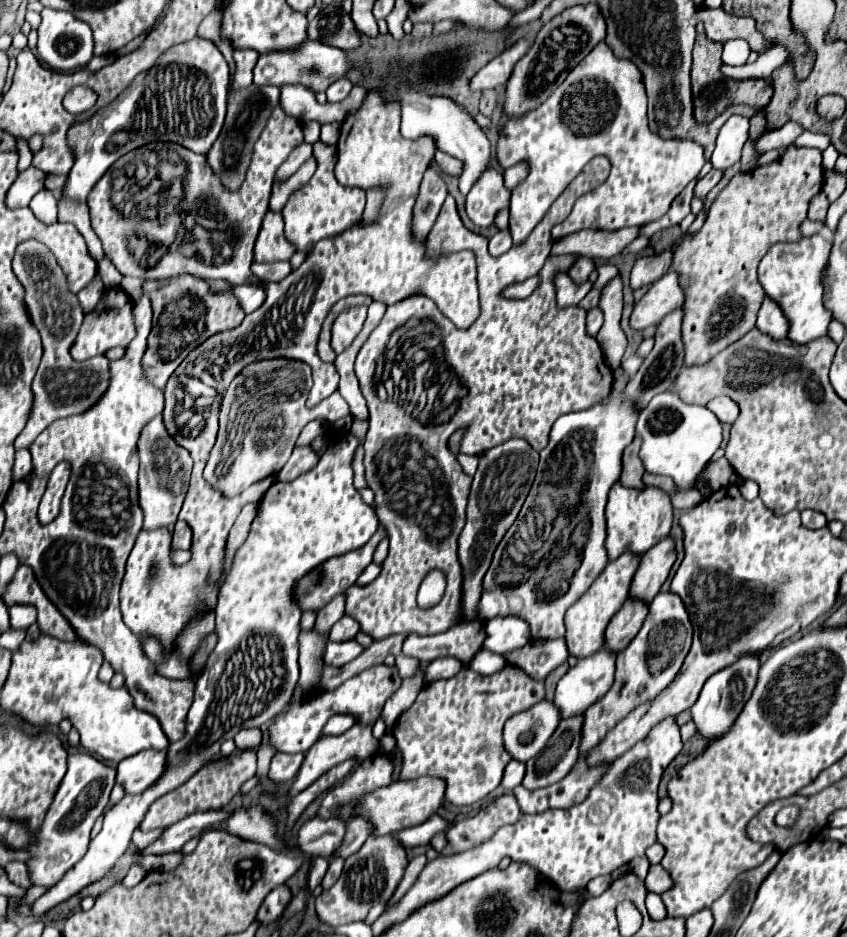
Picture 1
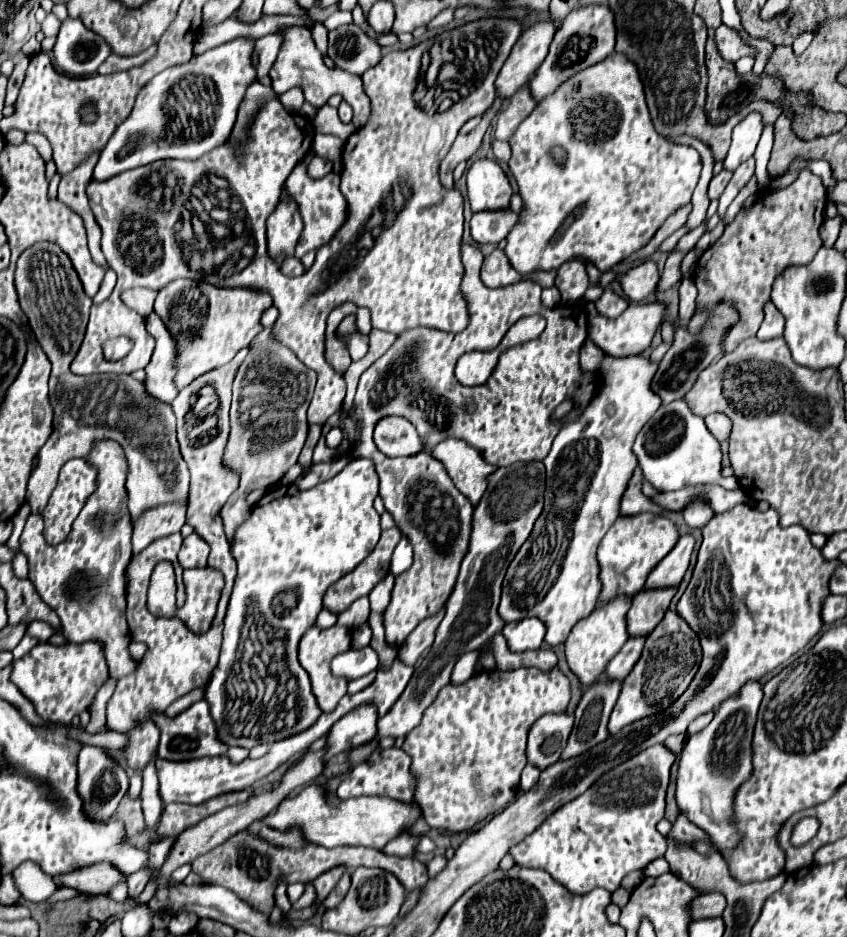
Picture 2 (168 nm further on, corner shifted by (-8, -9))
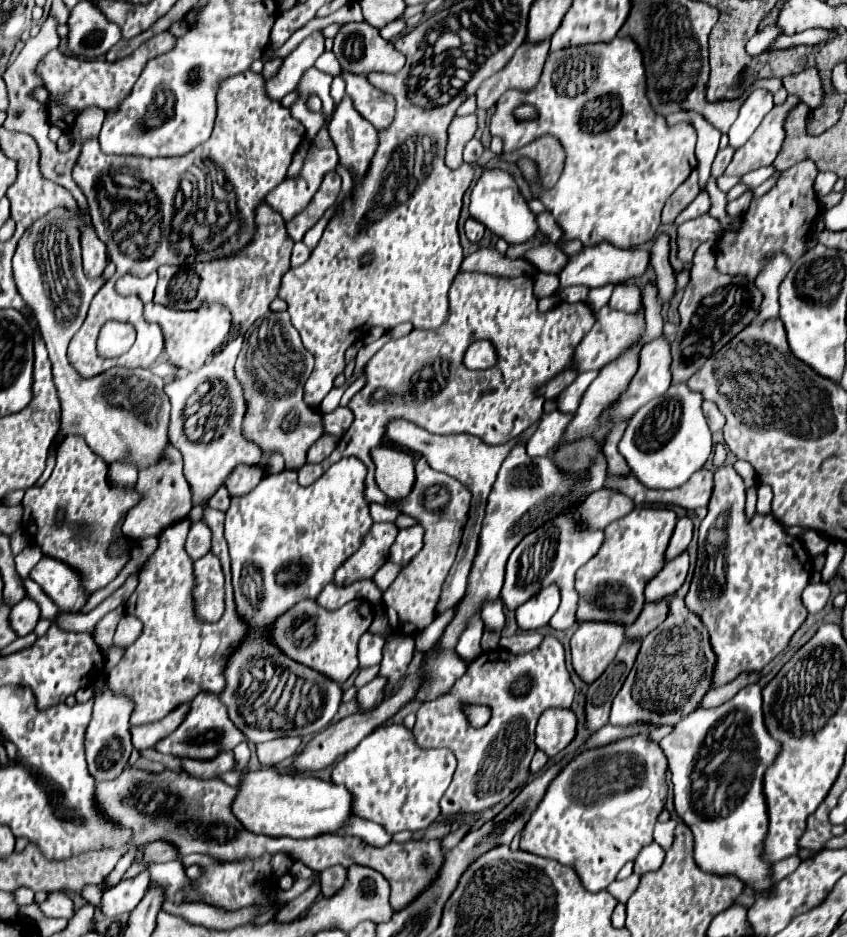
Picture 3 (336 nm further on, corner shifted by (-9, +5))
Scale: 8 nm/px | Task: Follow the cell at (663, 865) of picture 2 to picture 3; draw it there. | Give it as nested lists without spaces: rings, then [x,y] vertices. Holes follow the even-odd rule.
[[[651,842],[635,858],[635,872],[645,874],[645,872],[659,870],[659,866],[663,864],[663,858],[665,858],[665,850],[657,842]]]

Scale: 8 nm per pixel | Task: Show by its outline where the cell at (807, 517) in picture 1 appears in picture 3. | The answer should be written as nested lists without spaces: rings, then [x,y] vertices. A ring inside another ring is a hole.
[[[809,530],[809,532],[805,532],[803,536],[803,546],[807,548],[807,552],[811,554],[811,556],[815,556],[815,554],[819,554],[819,552],[825,552],[825,548],[827,548],[827,544],[829,544],[829,540],[821,534],[821,532],[815,532],[815,530]]]

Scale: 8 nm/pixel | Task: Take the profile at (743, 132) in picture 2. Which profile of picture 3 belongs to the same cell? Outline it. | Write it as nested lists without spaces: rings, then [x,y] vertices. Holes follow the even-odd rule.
[[[753,90],[749,98],[743,102],[737,120],[729,130],[729,146],[735,150],[741,148],[757,130],[761,120],[771,112],[771,108],[773,108],[773,96],[767,90]]]

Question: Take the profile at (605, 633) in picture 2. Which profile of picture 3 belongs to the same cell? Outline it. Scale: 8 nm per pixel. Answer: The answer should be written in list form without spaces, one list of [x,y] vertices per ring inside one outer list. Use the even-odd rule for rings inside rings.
[[[581,622],[571,638],[571,656],[575,672],[591,684],[625,642],[625,626],[621,622]]]

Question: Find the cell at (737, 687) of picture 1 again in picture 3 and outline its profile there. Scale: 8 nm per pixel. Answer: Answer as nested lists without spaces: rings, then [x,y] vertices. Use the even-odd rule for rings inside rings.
[[[759,684],[745,686],[723,706],[701,714],[691,712],[661,740],[661,748],[671,770],[675,810],[695,836],[695,862],[701,870],[735,874],[743,882],[753,882],[753,890],[769,892],[775,882],[771,880],[771,864],[761,858],[761,844],[767,834],[763,774],[775,760],[779,742],[767,734],[763,724]]]

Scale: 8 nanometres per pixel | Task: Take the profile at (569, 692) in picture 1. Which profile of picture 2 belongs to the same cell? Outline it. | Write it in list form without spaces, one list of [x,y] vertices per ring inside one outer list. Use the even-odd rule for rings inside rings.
[[[634,636],[628,638],[628,642],[622,646],[622,650],[610,660],[606,672],[602,674],[602,678],[612,678],[612,680],[622,680],[638,662],[642,648],[644,648],[646,638],[644,636]]]

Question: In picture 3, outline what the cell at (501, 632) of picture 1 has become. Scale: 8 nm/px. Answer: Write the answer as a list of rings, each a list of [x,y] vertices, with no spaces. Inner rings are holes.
[[[547,586],[547,590],[541,590],[531,602],[525,602],[515,610],[515,618],[521,630],[539,630],[549,624],[551,616],[555,614],[559,606],[559,588]]]

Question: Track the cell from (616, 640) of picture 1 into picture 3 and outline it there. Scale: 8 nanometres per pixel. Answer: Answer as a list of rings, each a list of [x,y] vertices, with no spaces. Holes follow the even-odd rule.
[[[683,552],[681,556],[677,556],[675,560],[667,562],[663,566],[663,570],[647,582],[645,586],[645,602],[661,602],[669,596],[673,596],[681,584],[685,582],[689,570],[689,556],[687,552]]]

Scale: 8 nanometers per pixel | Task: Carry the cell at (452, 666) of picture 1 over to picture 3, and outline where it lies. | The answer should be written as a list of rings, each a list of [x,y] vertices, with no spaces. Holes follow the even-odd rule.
[[[475,618],[469,622],[465,634],[461,634],[461,640],[457,644],[457,654],[463,656],[467,662],[473,662],[481,652],[481,636],[483,636],[483,622],[481,618]]]

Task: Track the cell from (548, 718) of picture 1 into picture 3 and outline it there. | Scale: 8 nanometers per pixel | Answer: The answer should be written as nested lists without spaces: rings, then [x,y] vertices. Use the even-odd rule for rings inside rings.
[[[547,708],[537,722],[535,744],[549,756],[559,754],[573,740],[577,718],[569,708]]]

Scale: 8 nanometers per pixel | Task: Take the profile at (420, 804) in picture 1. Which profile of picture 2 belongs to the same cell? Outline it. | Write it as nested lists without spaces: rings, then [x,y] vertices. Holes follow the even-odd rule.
[[[310,784],[300,794],[282,800],[272,814],[262,818],[262,822],[266,822],[268,828],[280,832],[286,832],[290,828],[300,828],[304,842],[318,844],[324,848],[368,846],[380,850],[388,840],[396,838],[406,826],[414,824],[418,816],[420,816],[418,804],[398,804],[382,796],[370,796],[370,798],[360,796],[354,800],[338,800],[338,796],[326,794],[322,786]]]

